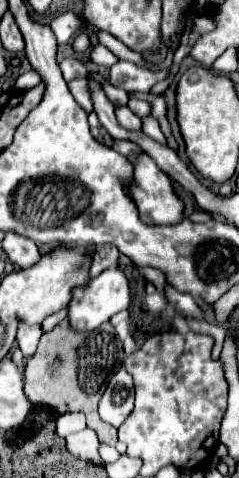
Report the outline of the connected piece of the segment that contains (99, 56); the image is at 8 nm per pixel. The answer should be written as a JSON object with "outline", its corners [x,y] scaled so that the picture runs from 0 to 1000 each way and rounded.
{"outline":[[[397,94],[397,98],[381,103],[381,128],[406,132],[406,136],[464,140],[464,136],[481,132],[481,119],[473,119],[473,111],[464,111],[448,98],[431,98],[431,94]]]}

